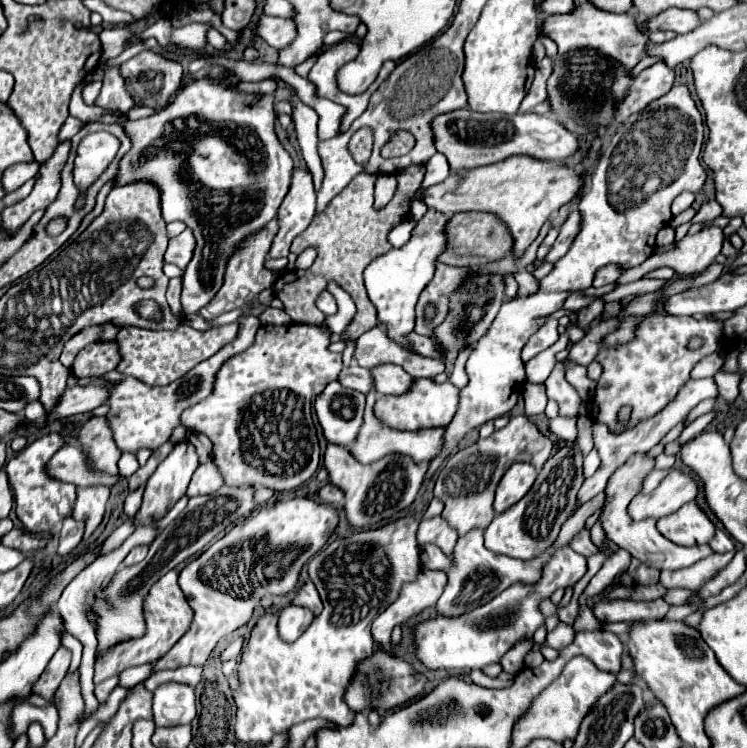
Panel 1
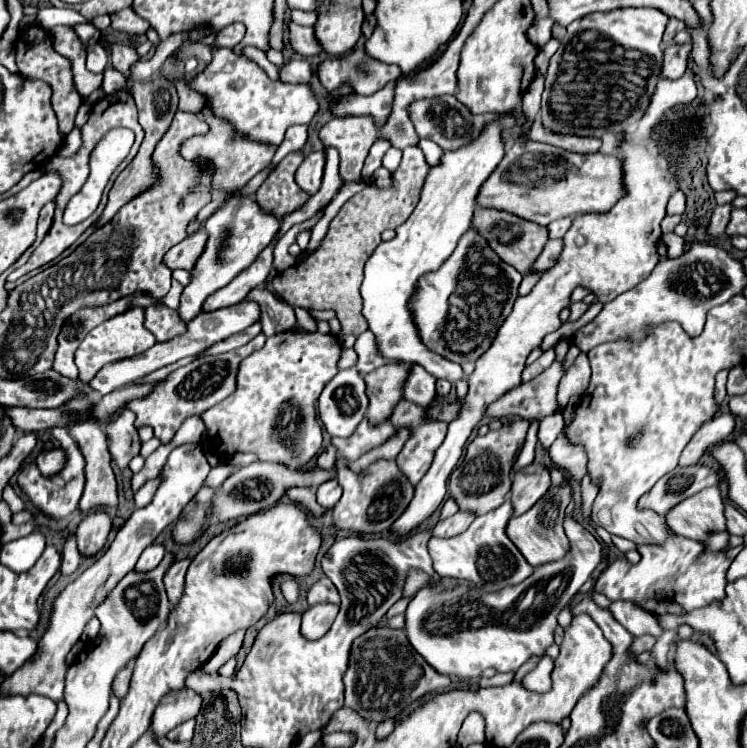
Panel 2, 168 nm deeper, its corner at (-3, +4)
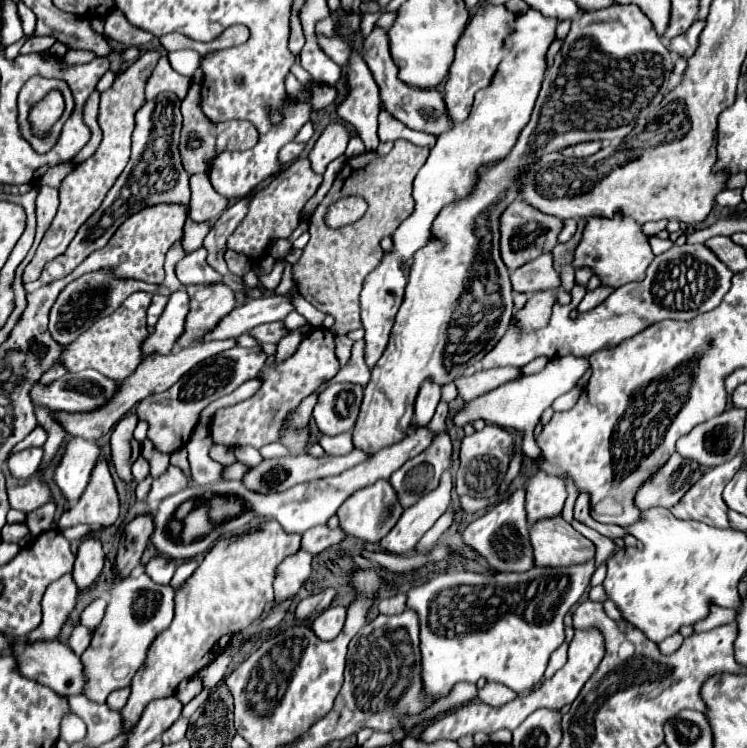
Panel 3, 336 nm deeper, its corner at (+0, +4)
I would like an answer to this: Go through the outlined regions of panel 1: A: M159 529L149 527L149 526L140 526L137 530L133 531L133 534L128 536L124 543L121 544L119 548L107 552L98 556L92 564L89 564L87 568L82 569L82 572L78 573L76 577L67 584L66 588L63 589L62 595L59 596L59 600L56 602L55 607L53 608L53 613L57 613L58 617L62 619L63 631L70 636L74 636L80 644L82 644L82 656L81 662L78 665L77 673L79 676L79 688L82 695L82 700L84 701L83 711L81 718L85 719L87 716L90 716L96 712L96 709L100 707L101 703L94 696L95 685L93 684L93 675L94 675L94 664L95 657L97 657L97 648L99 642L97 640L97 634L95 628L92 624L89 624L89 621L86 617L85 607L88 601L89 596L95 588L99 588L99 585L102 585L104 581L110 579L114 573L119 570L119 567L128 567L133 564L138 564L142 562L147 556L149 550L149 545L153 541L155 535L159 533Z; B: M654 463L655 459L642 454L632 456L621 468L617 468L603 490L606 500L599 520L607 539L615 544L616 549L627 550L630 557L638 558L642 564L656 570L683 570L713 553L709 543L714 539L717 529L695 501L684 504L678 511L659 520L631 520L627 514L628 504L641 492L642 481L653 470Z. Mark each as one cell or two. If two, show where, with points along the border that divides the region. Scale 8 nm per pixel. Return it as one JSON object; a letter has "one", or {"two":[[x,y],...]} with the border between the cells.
{"A":{"two":[[148,545],[136,545],[123,558],[122,565]]},"B":{"two":[[657,520],[655,523],[656,528],[666,538],[677,544],[708,544]]}}

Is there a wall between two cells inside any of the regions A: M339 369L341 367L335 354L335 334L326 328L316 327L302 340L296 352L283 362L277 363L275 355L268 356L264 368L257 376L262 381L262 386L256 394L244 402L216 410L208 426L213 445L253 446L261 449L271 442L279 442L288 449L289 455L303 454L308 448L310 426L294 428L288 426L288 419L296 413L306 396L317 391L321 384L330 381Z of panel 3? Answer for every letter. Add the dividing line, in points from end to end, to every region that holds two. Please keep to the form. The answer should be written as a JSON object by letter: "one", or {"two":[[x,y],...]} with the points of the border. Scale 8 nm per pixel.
{"A":"one"}

